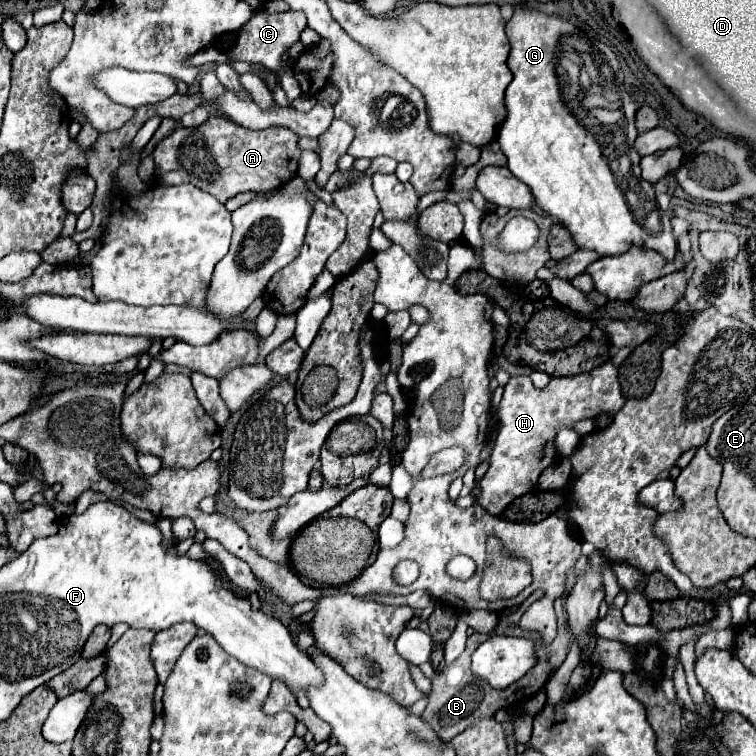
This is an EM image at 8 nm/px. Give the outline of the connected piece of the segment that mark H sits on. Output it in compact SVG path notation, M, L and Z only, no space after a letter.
M608 361L590 373L574 377L552 377L546 389L536 389L530 377L512 377L504 387L504 397L498 405L500 429L488 471L480 481L478 505L490 513L500 513L510 501L526 495L538 481L538 475L558 457L554 449L554 427L574 427L576 421L594 419L602 411L616 413L624 405L618 383L618 369Z

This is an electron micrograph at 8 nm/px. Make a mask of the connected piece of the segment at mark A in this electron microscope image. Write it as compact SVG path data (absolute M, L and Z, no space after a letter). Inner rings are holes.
M212 107L208 123L190 129L178 127L172 135L162 139L154 147L154 161L160 183L192 183L224 203L244 191L268 193L286 185L298 171L300 153L302 149L294 131L284 127L262 131L244 129L224 119L224 115ZM214 163L218 169L214 169Z

